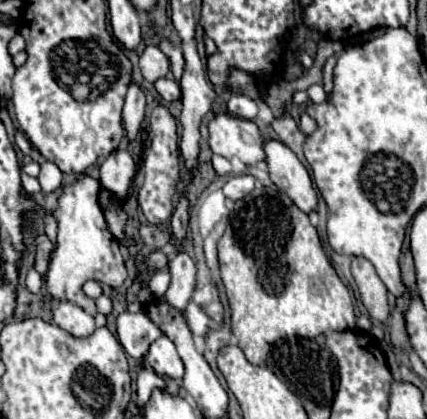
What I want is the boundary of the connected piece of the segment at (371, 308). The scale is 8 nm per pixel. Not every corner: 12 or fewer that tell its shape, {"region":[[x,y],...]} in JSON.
{"region":[[365,257],[351,271],[365,309],[385,323],[391,309],[387,287]]}

